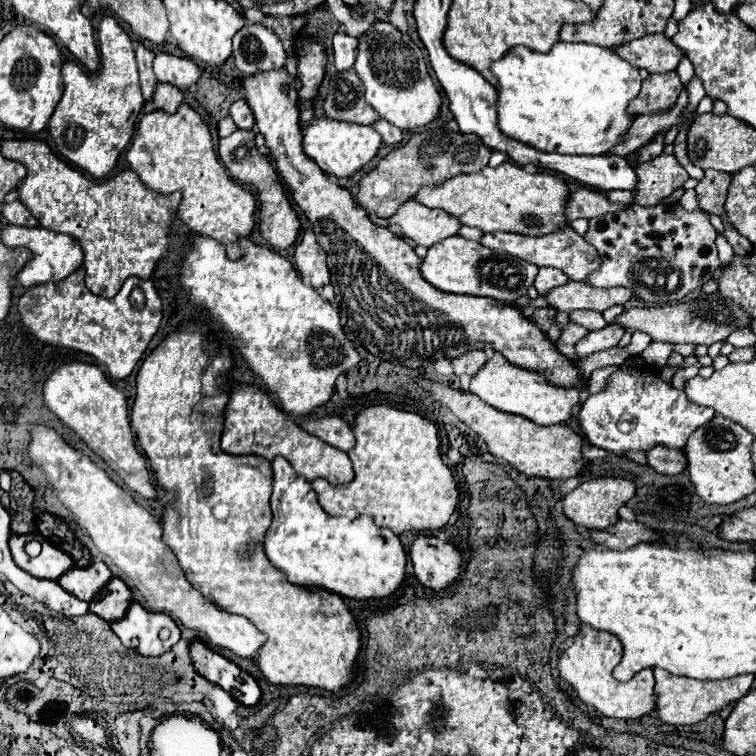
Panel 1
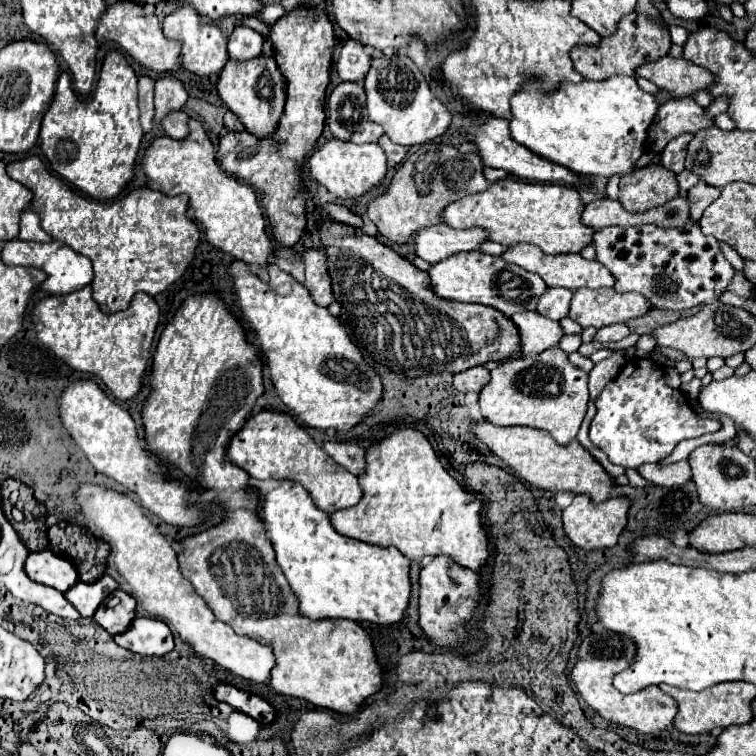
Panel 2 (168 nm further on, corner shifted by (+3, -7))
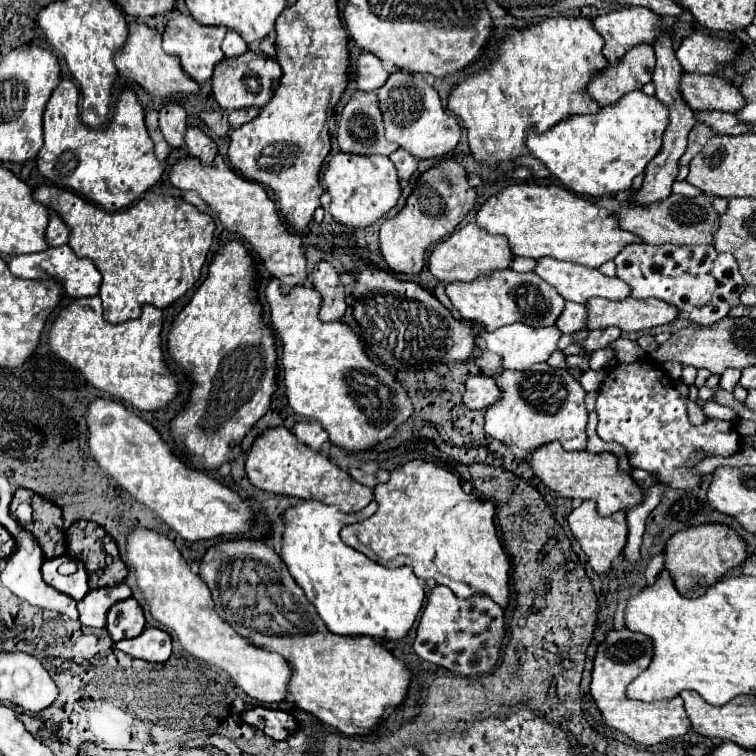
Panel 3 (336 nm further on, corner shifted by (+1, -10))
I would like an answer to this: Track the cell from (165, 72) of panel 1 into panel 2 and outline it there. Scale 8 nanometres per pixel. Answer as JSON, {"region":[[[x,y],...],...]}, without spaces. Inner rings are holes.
{"region":[[[172,77],[158,79],[154,93],[156,93],[156,115],[154,115],[156,123],[160,123],[164,119],[164,115],[168,115],[172,111],[180,111],[188,99],[184,85]]]}

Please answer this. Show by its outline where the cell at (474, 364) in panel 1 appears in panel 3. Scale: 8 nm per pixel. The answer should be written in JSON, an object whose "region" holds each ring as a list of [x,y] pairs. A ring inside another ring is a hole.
{"region":[[[468,376],[464,386],[466,392],[462,394],[462,402],[470,410],[484,410],[486,406],[500,398],[500,388],[490,376]]]}

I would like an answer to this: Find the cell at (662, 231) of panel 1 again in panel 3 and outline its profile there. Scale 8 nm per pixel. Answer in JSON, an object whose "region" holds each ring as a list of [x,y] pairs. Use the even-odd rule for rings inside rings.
{"region":[[[634,242],[624,246],[614,258],[616,276],[632,288],[632,298],[660,298],[676,306],[682,316],[692,318],[700,326],[708,326],[724,318],[732,306],[740,304],[740,294],[746,288],[744,278],[738,272],[738,264],[732,254],[718,254],[708,244],[660,244],[650,246]]]}

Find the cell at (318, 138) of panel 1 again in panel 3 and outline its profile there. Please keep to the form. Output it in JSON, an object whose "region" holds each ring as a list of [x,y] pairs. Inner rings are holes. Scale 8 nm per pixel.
{"region":[[[338,152],[330,158],[322,172],[324,190],[330,194],[328,212],[336,222],[350,228],[364,228],[382,218],[390,208],[396,206],[400,198],[400,184],[394,170],[394,164],[388,156],[362,156]]]}

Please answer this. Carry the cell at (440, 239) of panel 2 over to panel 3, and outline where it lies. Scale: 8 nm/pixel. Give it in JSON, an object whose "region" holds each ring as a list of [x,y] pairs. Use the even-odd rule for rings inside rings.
{"region":[[[468,224],[464,228],[458,228],[450,238],[438,242],[428,258],[428,270],[442,282],[452,280],[470,280],[476,278],[480,272],[488,274],[496,268],[508,268],[508,262],[512,260],[512,252],[508,246],[506,236],[494,236],[486,230],[478,230],[474,224]]]}

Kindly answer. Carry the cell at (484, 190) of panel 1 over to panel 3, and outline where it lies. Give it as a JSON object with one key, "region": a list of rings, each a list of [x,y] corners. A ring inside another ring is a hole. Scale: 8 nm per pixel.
{"region":[[[556,184],[506,186],[502,192],[490,196],[482,204],[482,208],[476,212],[474,224],[490,234],[504,234],[510,240],[512,254],[516,256],[550,256],[590,268],[598,268],[600,264],[612,260],[622,250],[622,246],[640,242],[640,238],[618,226],[610,210],[598,208],[592,202]]]}

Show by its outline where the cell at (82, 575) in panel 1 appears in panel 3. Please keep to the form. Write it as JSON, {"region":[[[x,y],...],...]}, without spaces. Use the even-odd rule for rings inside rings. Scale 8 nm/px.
{"region":[[[126,584],[118,586],[106,586],[106,588],[96,588],[90,590],[80,602],[78,602],[78,612],[80,612],[80,622],[84,626],[94,626],[94,628],[104,628],[106,624],[106,610],[118,600],[130,598],[132,590]]]}

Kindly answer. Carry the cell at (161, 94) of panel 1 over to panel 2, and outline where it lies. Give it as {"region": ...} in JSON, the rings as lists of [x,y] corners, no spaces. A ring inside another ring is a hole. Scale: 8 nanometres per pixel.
{"region":[[[174,111],[172,115],[164,117],[162,127],[164,127],[166,135],[172,137],[172,139],[186,139],[186,135],[188,135],[188,119],[190,117],[184,111]]]}

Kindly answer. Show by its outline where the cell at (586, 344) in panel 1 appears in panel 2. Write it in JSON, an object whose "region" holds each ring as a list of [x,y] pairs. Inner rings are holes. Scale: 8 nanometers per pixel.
{"region":[[[616,323],[616,325],[608,325],[608,327],[598,329],[596,341],[602,343],[602,345],[606,345],[606,343],[612,343],[612,341],[620,341],[620,339],[624,339],[628,335],[630,335],[628,327],[624,323]]]}

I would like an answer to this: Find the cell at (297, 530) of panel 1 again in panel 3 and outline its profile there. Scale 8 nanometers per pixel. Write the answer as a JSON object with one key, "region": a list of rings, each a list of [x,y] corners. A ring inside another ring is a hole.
{"region":[[[300,500],[298,504],[284,510],[284,532],[282,532],[282,562],[288,566],[292,578],[304,590],[306,598],[314,604],[318,616],[324,620],[326,628],[342,636],[372,636],[400,640],[414,626],[416,616],[424,604],[424,590],[412,572],[410,566],[386,568],[378,562],[372,562],[362,552],[346,546],[340,540],[340,530],[348,522],[358,522],[368,518],[374,512],[374,504],[356,514],[340,512],[334,506],[328,506],[320,500]]]}

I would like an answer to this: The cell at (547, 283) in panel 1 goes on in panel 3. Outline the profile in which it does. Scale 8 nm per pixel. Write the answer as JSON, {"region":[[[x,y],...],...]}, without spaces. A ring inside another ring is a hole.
{"region":[[[566,302],[562,314],[556,320],[556,326],[566,334],[566,332],[576,332],[586,326],[586,308],[582,304]]]}

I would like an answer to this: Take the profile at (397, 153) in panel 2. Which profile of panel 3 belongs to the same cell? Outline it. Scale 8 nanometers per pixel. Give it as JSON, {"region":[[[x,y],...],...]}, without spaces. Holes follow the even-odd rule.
{"region":[[[398,148],[396,152],[392,152],[390,160],[394,162],[400,180],[408,180],[412,176],[412,172],[416,170],[416,158],[410,152],[402,150],[402,148]]]}

